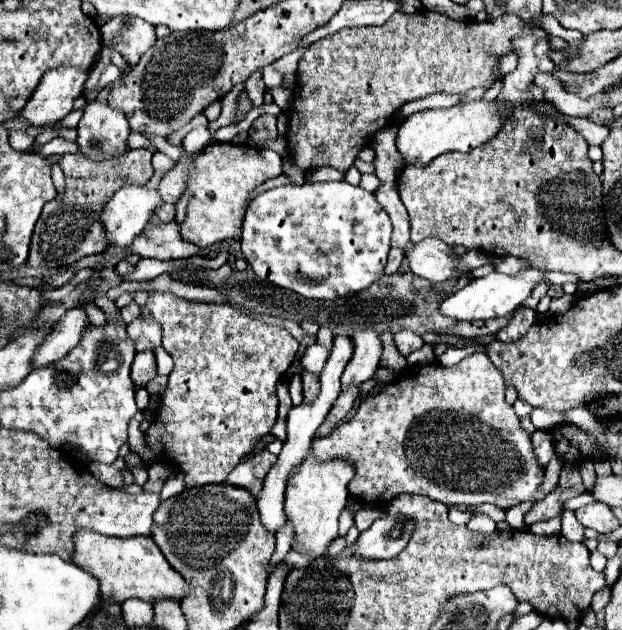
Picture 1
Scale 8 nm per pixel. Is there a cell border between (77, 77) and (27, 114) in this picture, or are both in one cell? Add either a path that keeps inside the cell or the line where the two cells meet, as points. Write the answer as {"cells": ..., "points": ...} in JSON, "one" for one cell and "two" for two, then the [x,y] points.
{"cells":"one","points":[[67,77],[38,116]]}

